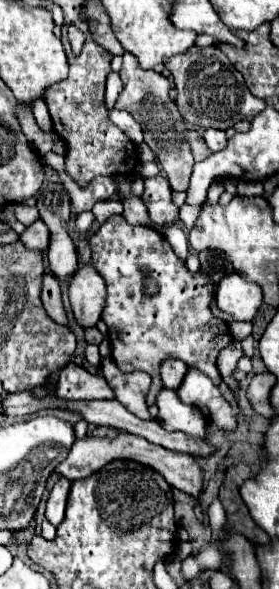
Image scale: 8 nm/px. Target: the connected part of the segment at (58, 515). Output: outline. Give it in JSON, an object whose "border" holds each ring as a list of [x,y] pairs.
{"border":[[[60,477],[56,481],[56,485],[50,491],[48,503],[46,503],[46,519],[52,525],[60,525],[64,519],[64,509],[66,509],[66,501],[68,501],[68,493],[70,493],[70,481]]]}

